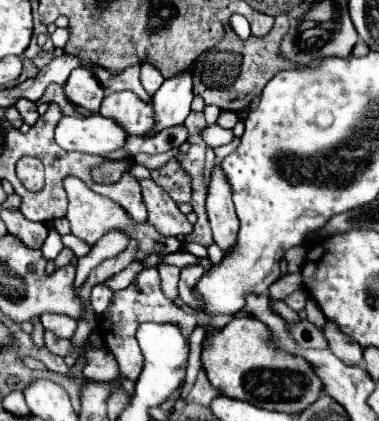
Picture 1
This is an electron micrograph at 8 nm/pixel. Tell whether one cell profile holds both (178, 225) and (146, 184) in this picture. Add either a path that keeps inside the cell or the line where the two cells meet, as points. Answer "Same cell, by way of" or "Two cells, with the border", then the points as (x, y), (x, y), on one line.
Same cell, by way of (155, 210)

